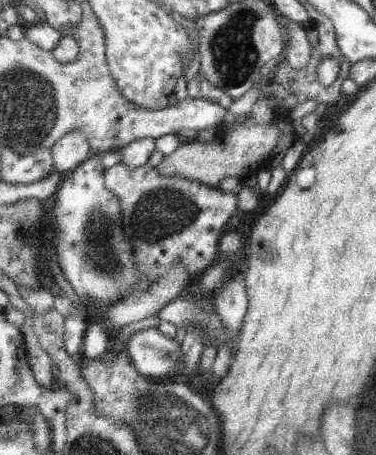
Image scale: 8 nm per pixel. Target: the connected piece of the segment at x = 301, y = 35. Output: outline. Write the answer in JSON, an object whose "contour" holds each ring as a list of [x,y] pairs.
{"contour":[[[281,16],[286,36],[286,45],[281,60],[292,69],[307,66],[311,54],[311,45],[307,39],[307,27]]]}

